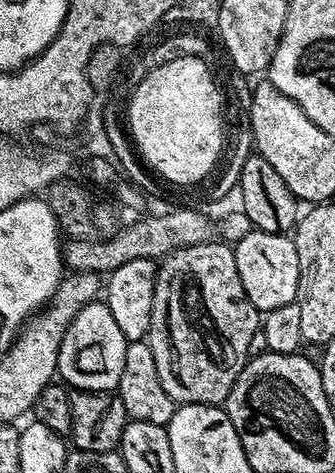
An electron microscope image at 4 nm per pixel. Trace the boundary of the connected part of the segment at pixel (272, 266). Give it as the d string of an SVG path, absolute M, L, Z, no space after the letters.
M253 229L246 237L242 237L234 245L238 277L242 277L242 289L246 289L246 297L255 305L257 311L263 313L270 309L278 309L278 305L290 305L297 302L296 294L300 284L300 270L298 269L298 249L295 238L278 232L264 232Z

